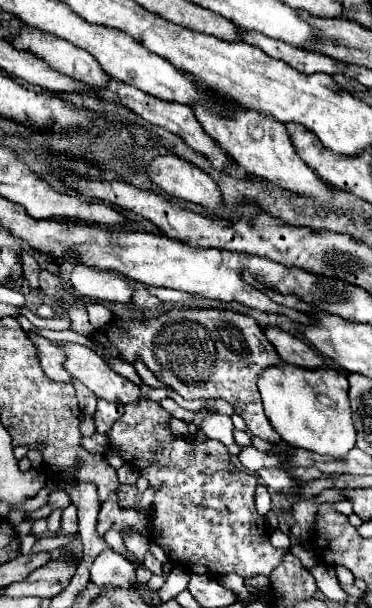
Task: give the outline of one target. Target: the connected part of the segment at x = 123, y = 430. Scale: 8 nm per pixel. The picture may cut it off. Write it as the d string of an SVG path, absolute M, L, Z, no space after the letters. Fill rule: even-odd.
M141 398L135 404L125 404L125 414L111 426L111 432L107 434L111 446L121 454L121 458L137 468L137 472L149 480L149 486L155 488L149 540L159 544L173 564L181 564L193 574L215 578L229 573L239 574L243 578L257 574L267 576L281 562L285 550L271 546L267 520L255 510L255 490L259 486L257 476L239 470L223 442L209 438L185 440L183 436L175 436L171 432L169 420L171 414L157 402Z

